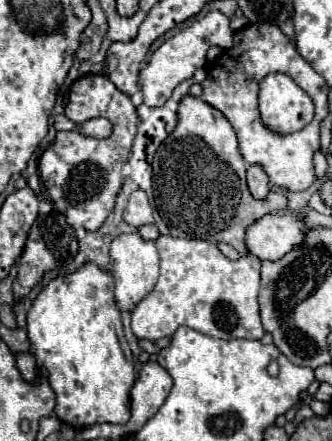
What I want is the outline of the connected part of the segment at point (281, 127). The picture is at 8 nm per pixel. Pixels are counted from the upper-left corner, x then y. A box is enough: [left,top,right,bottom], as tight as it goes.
[259,73,314,135]

